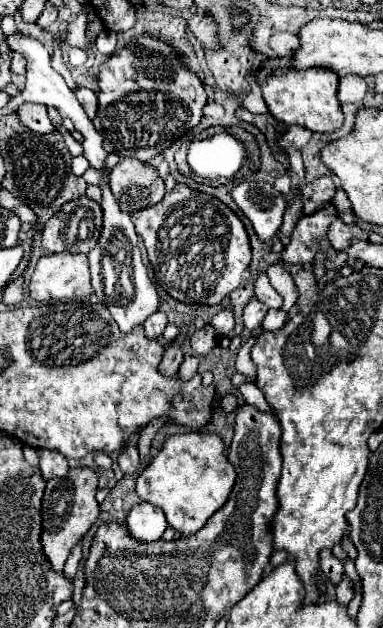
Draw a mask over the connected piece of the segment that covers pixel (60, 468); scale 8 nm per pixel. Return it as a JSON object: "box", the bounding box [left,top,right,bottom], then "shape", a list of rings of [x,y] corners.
{"box":[40,451,68,481],"shape":[[[40,451],[40,473],[46,481],[50,481],[54,477],[64,477],[68,473],[68,463],[58,453]]]}

